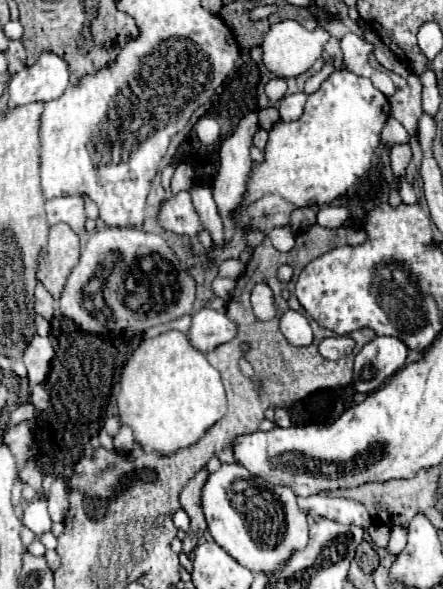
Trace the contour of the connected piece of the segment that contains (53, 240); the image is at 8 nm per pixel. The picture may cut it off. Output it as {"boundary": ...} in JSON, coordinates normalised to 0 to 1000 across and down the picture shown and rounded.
{"boundary":[[[149,379],[113,385],[104,426],[86,440],[90,447],[86,477],[122,501],[122,508],[135,508],[149,470],[176,447],[176,433],[181,433],[176,399]]]}

